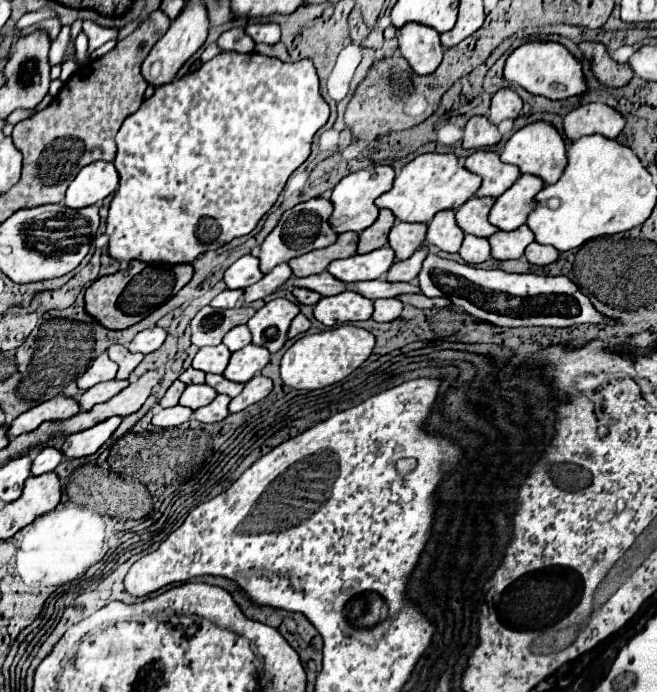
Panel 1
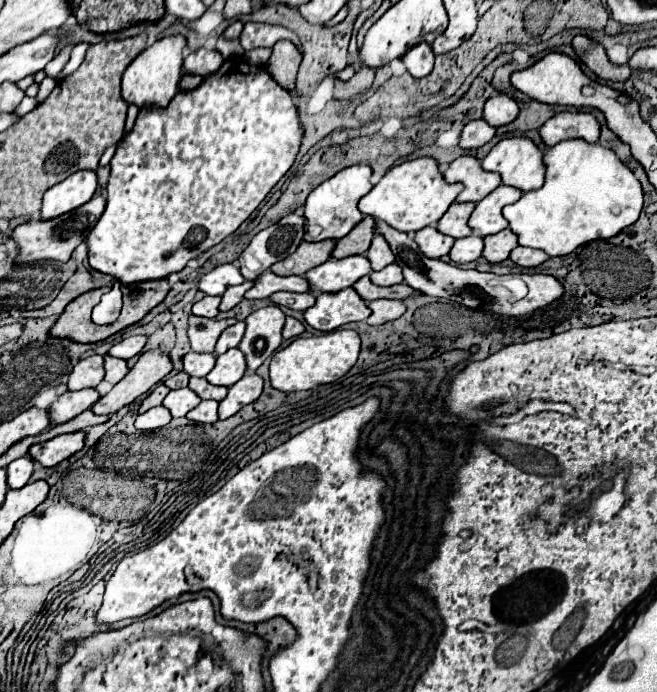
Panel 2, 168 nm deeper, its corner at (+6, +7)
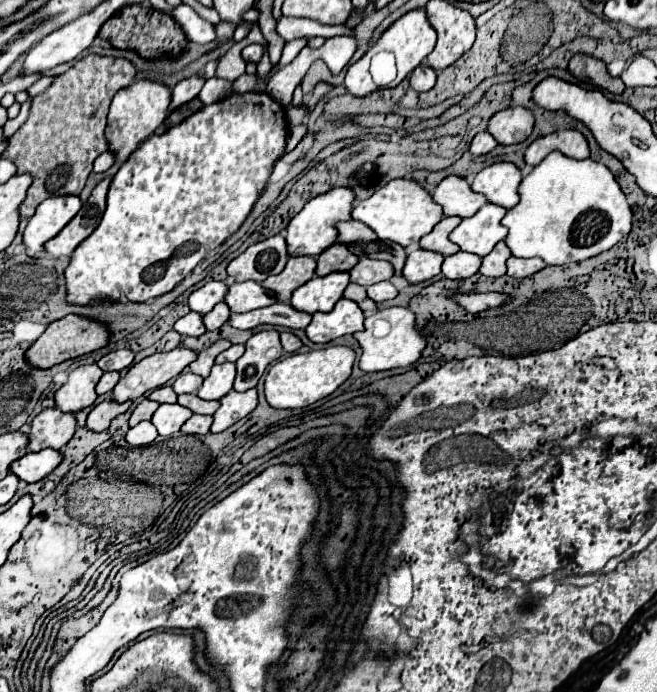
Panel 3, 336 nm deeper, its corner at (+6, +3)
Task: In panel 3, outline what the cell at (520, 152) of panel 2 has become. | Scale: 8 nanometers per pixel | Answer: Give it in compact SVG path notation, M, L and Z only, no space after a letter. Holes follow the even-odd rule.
M493 162L491 166L477 172L471 188L487 196L489 202L503 208L513 208L519 204L519 184L523 180L521 170L513 162Z

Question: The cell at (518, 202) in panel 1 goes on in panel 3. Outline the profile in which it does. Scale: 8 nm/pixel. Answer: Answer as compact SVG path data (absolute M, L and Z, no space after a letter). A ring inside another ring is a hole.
M485 204L475 216L465 218L449 236L461 250L487 256L497 242L505 240L507 228L501 224L501 218L507 210L499 204Z

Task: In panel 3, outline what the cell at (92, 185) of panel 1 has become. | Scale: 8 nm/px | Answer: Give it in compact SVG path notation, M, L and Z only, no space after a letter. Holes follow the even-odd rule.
M73 194L51 196L43 200L23 232L23 244L27 246L27 254L39 256L43 252L43 244L53 236L57 236L79 212L79 208L81 208L81 198Z

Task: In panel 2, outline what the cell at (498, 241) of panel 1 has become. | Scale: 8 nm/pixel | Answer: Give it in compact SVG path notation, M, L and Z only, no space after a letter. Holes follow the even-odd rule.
M507 228L501 230L493 236L485 238L485 248L483 248L483 258L491 264L503 262L509 258L509 252L517 246L517 236Z

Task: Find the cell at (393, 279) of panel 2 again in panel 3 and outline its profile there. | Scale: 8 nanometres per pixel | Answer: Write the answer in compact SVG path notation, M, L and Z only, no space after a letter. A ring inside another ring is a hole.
M389 280L377 282L377 284L373 284L373 286L367 288L367 296L371 300L375 300L375 302L385 302L385 300L391 300L391 298L397 296L397 288Z

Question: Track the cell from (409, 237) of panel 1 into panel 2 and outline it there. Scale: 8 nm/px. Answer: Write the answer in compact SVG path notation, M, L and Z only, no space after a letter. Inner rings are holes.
M375 236L375 238L373 238L371 248L369 248L369 252L365 252L365 256L367 256L367 260L371 262L371 268L373 268L373 270L381 270L381 268L385 268L387 264L395 262L395 256L393 256L393 252L389 250L389 244L383 240L383 236Z

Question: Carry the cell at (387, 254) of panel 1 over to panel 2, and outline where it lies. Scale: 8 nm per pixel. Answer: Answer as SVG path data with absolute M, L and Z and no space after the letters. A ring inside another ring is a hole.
M349 256L341 260L329 258L319 268L309 270L305 278L309 282L309 292L335 294L353 286L361 276L367 276L369 272L371 266L365 256Z

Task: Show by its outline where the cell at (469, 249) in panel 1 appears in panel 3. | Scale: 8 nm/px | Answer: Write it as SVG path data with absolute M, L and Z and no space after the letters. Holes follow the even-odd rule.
M459 250L457 254L451 254L443 262L443 276L447 278L469 278L473 276L481 266L481 258L471 252Z

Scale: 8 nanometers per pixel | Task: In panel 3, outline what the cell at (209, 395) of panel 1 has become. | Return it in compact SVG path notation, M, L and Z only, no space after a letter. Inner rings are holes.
M161 404L157 408L157 412L153 414L151 422L155 424L155 428L159 430L161 436L173 436L175 432L181 430L183 422L189 420L193 416L193 412L181 404Z

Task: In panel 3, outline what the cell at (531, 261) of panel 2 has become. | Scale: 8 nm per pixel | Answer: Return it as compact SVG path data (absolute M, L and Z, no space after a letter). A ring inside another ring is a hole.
M511 256L507 260L507 274L513 276L513 278L527 278L539 270L543 270L545 264L543 260L539 258L517 258L517 256Z

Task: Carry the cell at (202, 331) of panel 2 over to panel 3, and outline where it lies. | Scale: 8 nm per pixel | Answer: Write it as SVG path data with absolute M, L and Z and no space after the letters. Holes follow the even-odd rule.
M219 338L209 348L203 348L201 352L197 352L197 360L189 364L189 370L199 374L199 376L209 376L209 372L213 368L213 362L215 362L215 356L229 346L231 346L231 342L227 338Z

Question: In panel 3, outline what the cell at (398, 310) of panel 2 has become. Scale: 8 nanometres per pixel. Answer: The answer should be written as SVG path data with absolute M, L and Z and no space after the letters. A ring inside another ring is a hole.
M395 306L395 308L377 310L373 316L365 318L365 328L353 336L359 340L363 348L359 366L365 372L407 368L421 356L421 350L425 348L425 338L415 330L415 314L409 308Z

